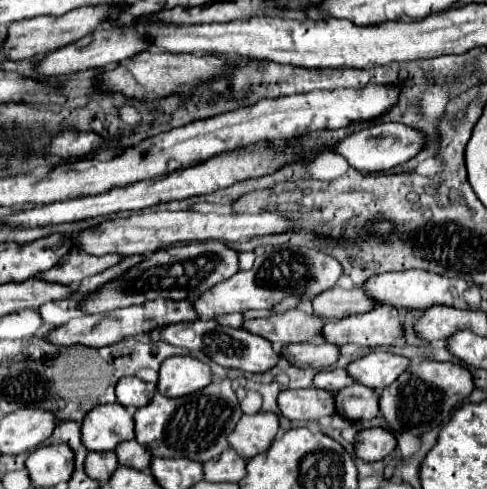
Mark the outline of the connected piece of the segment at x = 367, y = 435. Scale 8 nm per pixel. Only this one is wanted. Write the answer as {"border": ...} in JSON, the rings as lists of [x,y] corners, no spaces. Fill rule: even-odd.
{"border":[[[365,428],[365,430],[357,432],[353,446],[355,446],[357,458],[361,458],[365,462],[377,462],[395,450],[397,440],[391,432],[387,432],[383,428]]]}

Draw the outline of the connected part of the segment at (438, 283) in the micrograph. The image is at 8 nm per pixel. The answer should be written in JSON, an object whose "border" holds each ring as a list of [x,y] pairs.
{"border":[[[421,270],[375,274],[361,286],[361,290],[375,304],[391,304],[395,308],[425,310],[425,308],[431,308],[433,304],[449,304],[453,308],[465,308],[465,298],[463,298],[465,282],[463,280],[453,280],[453,278],[445,278],[445,276],[437,276],[437,274],[421,272]]]}

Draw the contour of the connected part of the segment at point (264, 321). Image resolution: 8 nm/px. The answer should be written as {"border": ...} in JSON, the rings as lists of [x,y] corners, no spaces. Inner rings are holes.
{"border":[[[289,310],[269,318],[243,320],[241,328],[269,340],[273,346],[281,346],[289,342],[319,342],[317,328],[321,328],[321,324],[323,320],[313,316],[313,312]]]}

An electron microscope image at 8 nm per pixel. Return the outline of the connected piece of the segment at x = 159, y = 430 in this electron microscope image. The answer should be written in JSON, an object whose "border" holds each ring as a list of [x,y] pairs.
{"border":[[[231,380],[211,382],[203,390],[181,398],[155,394],[151,402],[143,408],[137,408],[133,416],[135,440],[145,446],[153,456],[189,458],[203,464],[217,458],[223,450],[229,448],[227,434],[235,428],[241,416],[243,414],[239,408],[239,400],[231,388]]]}

